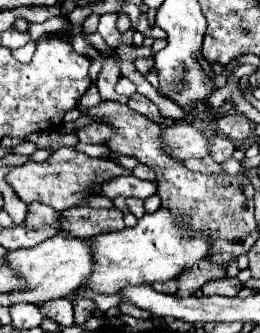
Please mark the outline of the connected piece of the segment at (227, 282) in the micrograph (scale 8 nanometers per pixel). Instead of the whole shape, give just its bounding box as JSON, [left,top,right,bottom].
[201,278,243,296]

